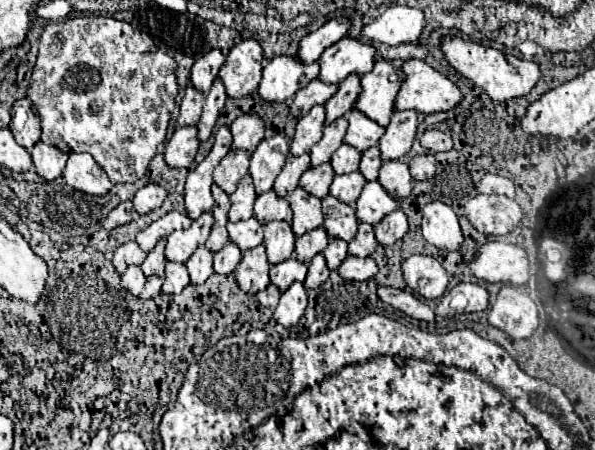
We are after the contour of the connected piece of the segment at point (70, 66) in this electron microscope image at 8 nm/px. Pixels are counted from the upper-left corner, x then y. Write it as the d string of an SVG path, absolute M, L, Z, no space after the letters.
M69 17L49 23L39 39L39 55L31 73L27 99L41 117L41 141L63 153L89 153L109 175L111 183L135 183L147 173L149 161L165 141L177 97L175 59L159 51L151 37L125 21L111 17Z

